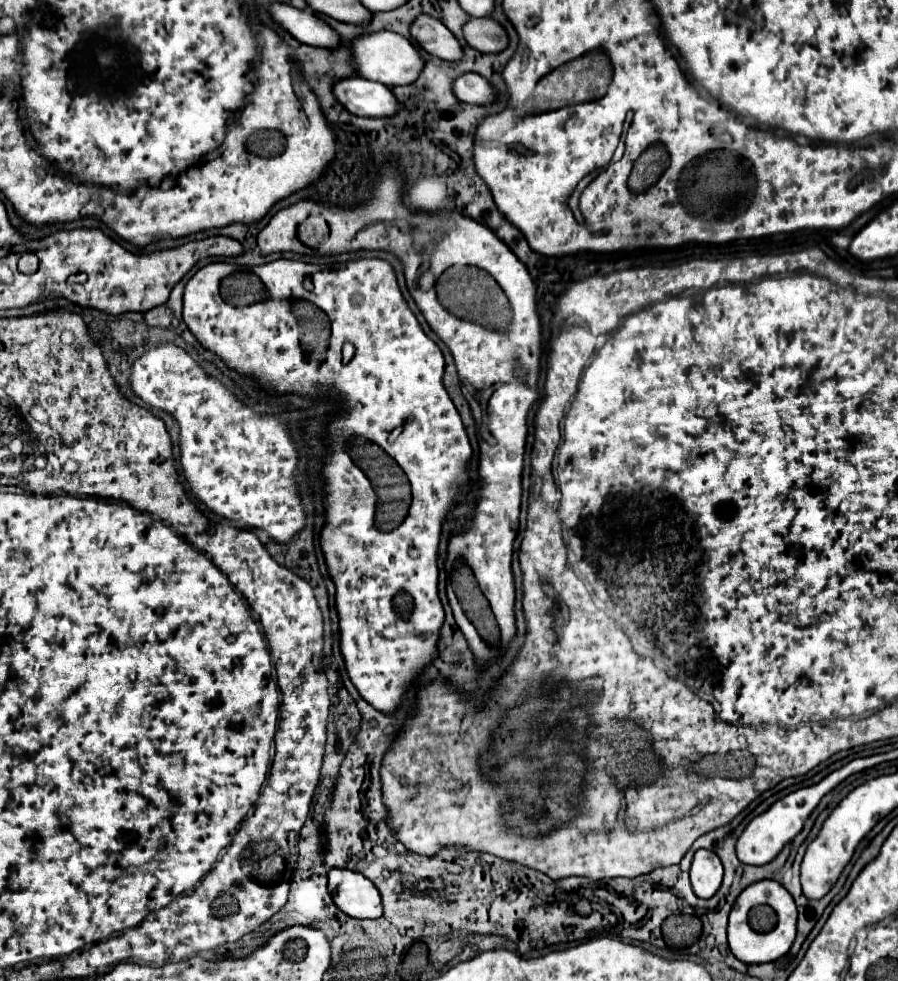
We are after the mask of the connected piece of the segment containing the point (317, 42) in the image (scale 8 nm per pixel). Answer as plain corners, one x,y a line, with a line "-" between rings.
275,1
267,7
267,11
271,19
299,43
307,43
313,47
335,47
339,43
339,35
309,9
295,9
291,5

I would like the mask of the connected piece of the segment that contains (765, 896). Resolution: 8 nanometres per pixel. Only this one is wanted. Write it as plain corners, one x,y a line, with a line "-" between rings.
757,881
741,891
737,897
727,927
727,939
731,953
747,963
771,963
783,957
793,941
795,941
795,927
797,927
797,907
789,891
777,881

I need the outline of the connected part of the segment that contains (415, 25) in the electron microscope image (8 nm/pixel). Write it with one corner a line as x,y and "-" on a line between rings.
419,15
411,23
411,37
431,55
445,59
445,61
457,61
463,57
459,41
453,37
453,33
435,17
431,15

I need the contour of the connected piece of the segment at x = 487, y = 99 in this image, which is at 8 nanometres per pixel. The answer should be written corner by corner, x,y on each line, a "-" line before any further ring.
463,73
457,79
453,79
451,85
455,97
465,103
477,103
477,105
487,105
495,99
491,85
477,73

